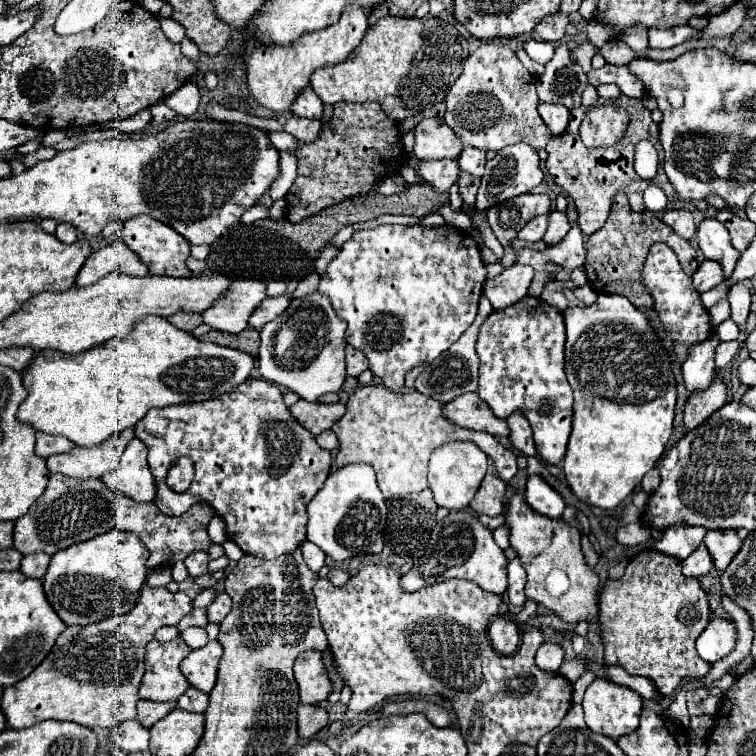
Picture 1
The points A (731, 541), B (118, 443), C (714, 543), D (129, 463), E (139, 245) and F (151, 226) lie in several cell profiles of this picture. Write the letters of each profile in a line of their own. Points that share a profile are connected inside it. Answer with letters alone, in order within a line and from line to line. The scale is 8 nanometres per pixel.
A C
B
D
E F

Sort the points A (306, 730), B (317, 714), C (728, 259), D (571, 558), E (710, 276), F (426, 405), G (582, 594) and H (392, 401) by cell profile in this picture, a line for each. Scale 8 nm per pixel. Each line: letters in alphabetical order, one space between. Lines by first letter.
A B
C
D G
E
F H

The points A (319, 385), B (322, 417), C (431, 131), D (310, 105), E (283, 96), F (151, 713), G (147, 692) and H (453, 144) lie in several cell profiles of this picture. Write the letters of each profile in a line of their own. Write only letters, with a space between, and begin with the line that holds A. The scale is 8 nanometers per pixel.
A
B
C H
D
E
F
G

